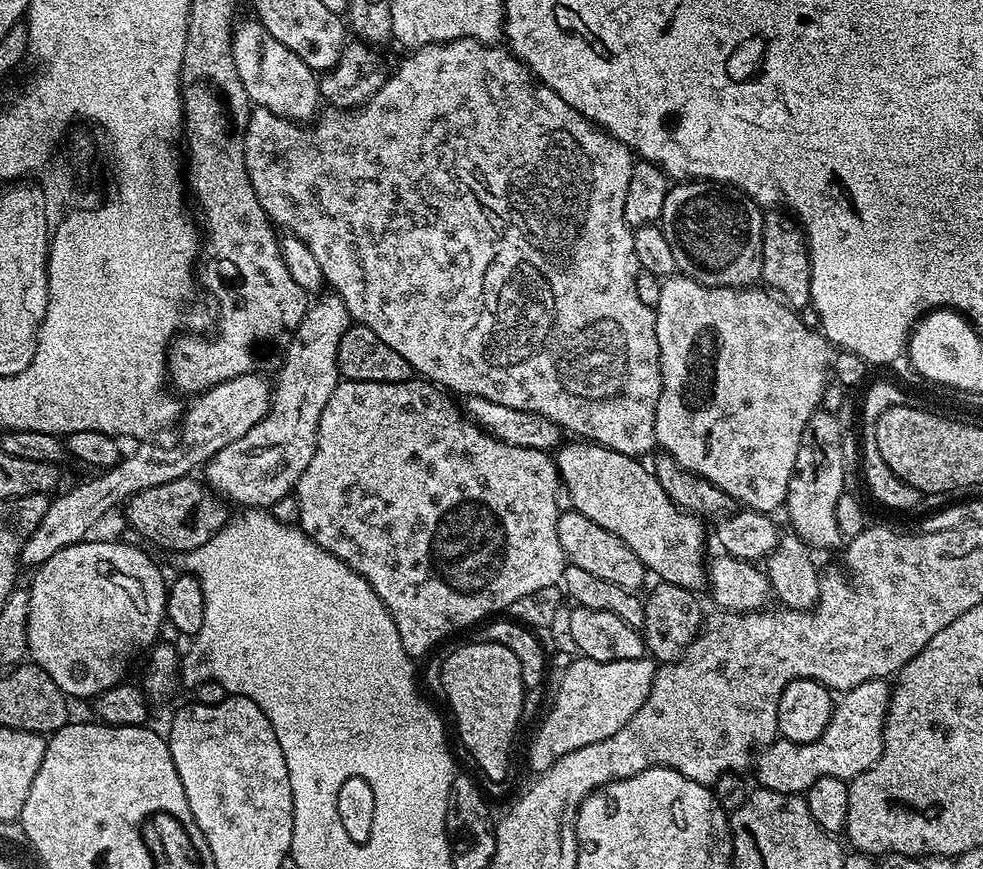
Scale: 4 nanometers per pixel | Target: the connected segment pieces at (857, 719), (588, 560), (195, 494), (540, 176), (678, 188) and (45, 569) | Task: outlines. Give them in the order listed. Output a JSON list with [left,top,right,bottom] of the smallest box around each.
[[754,679,892,794],[556,510,646,590],[126,476,230,554],[244,39,662,458],[658,180,765,288],[28,538,166,698]]

